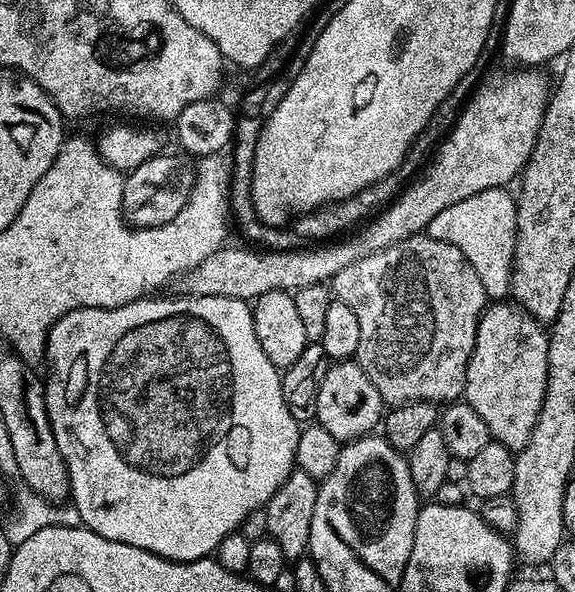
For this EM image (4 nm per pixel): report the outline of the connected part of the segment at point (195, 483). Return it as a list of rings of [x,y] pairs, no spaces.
[[[185,296],[175,297],[177,300],[152,300],[154,298],[141,298],[132,300],[117,308],[79,308],[72,310],[48,332],[48,346],[46,349],[46,365],[48,364],[48,376],[44,380],[44,397],[46,398],[46,410],[50,418],[50,426],[54,430],[54,438],[58,442],[58,450],[62,450],[62,458],[66,462],[68,471],[68,486],[70,489],[70,503],[78,510],[80,522],[94,534],[102,534],[102,538],[110,538],[110,542],[126,542],[130,546],[138,546],[147,552],[158,554],[163,560],[203,560],[215,553],[216,547],[227,535],[235,533],[241,527],[243,521],[256,508],[264,508],[268,500],[278,491],[293,472],[298,450],[298,438],[301,425],[286,410],[286,398],[282,398],[282,386],[280,385],[281,369],[275,368],[266,358],[262,346],[258,346],[258,334],[254,334],[254,322],[252,321],[252,308],[249,301],[235,300],[234,298],[222,298],[221,296]]]

